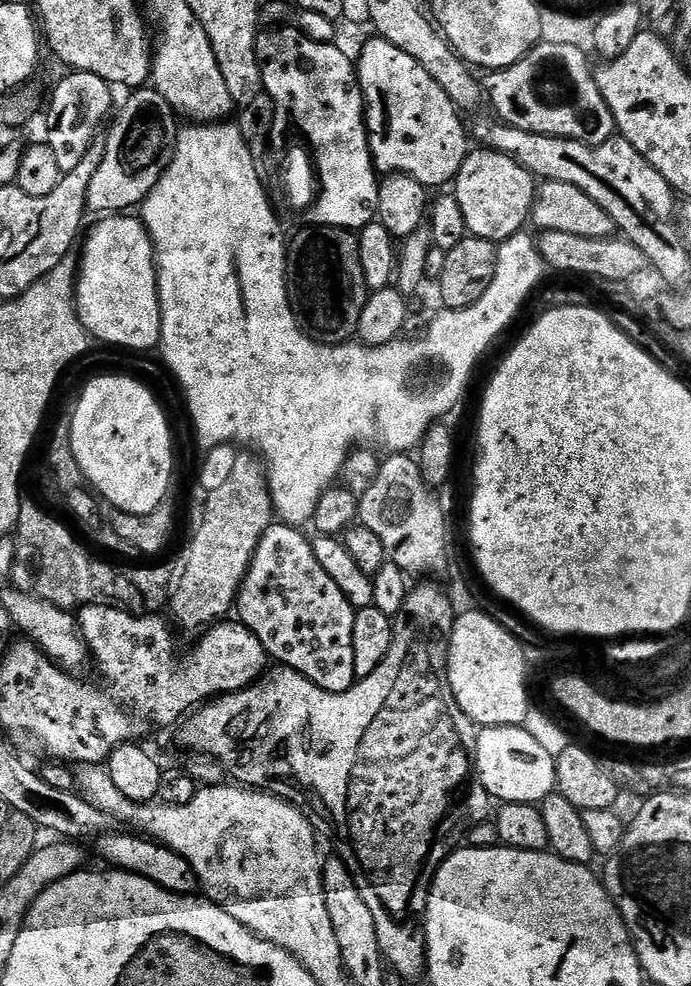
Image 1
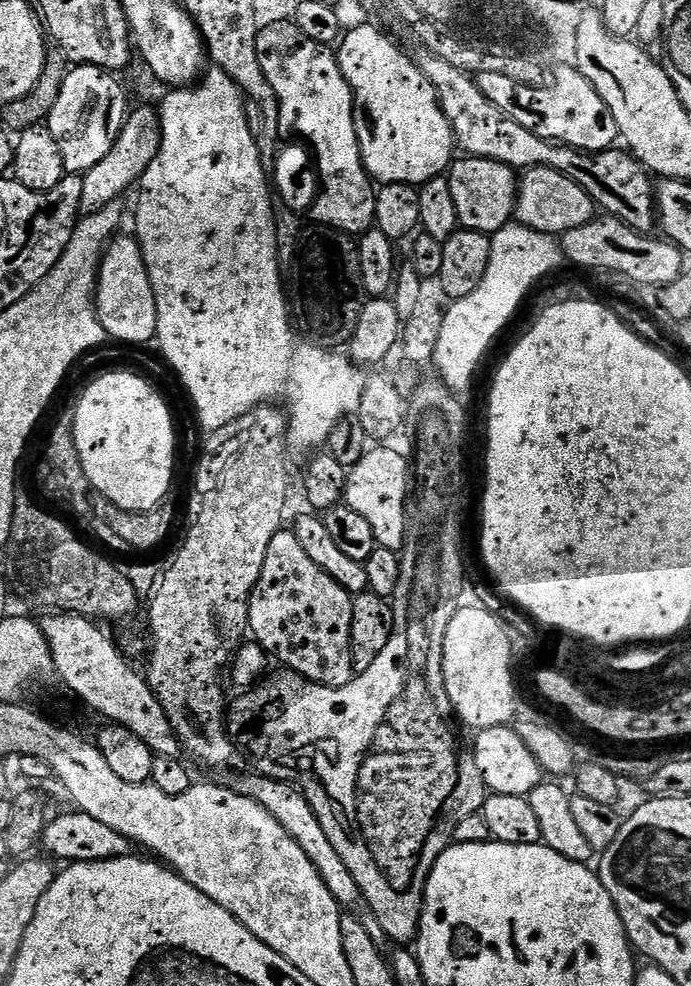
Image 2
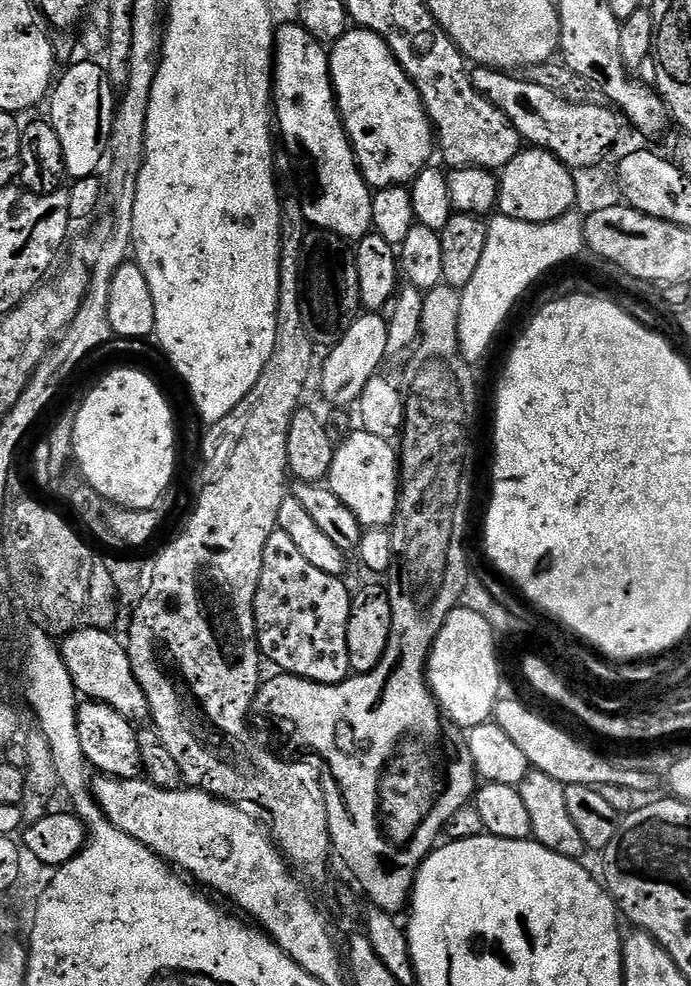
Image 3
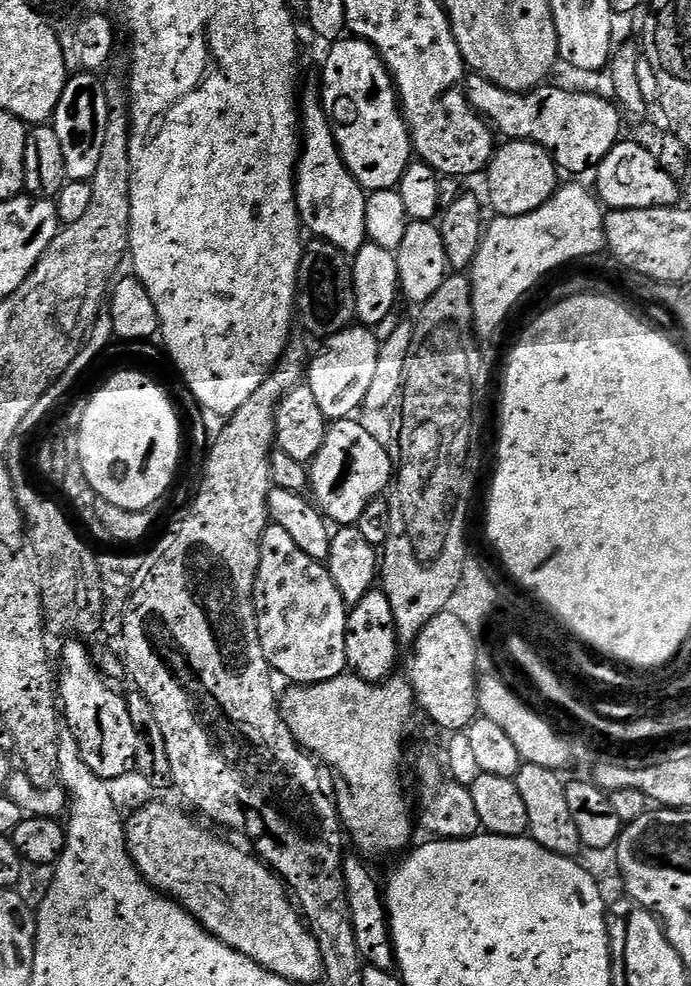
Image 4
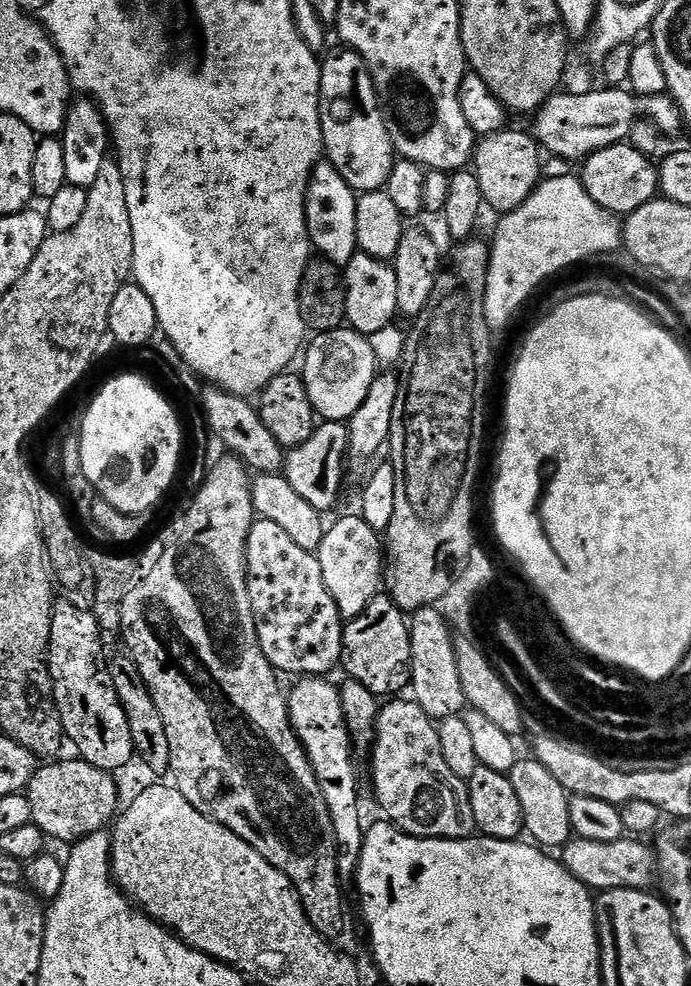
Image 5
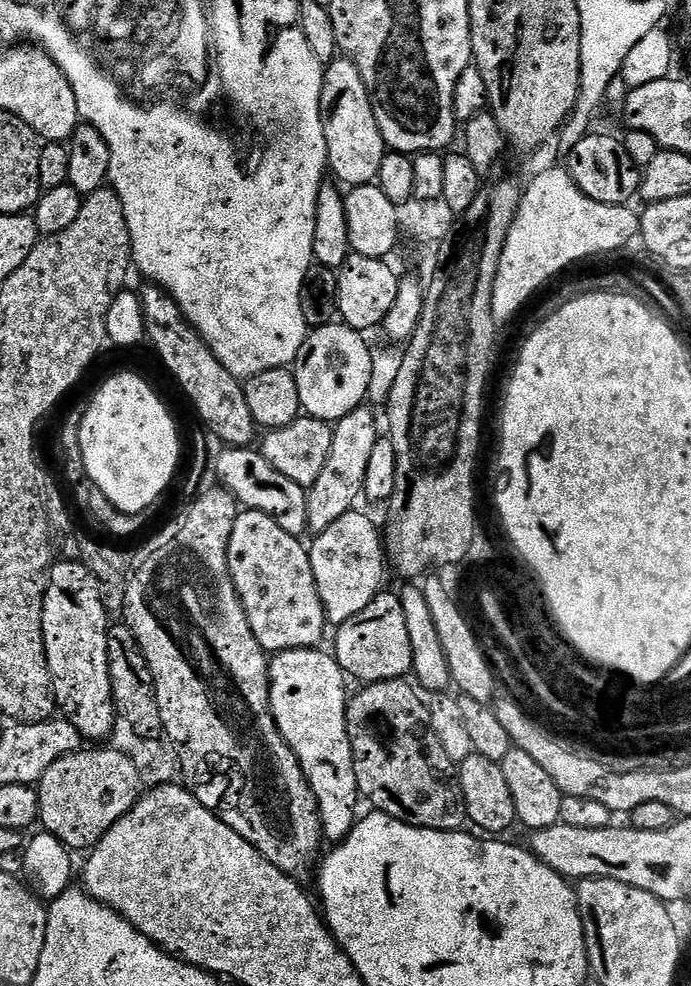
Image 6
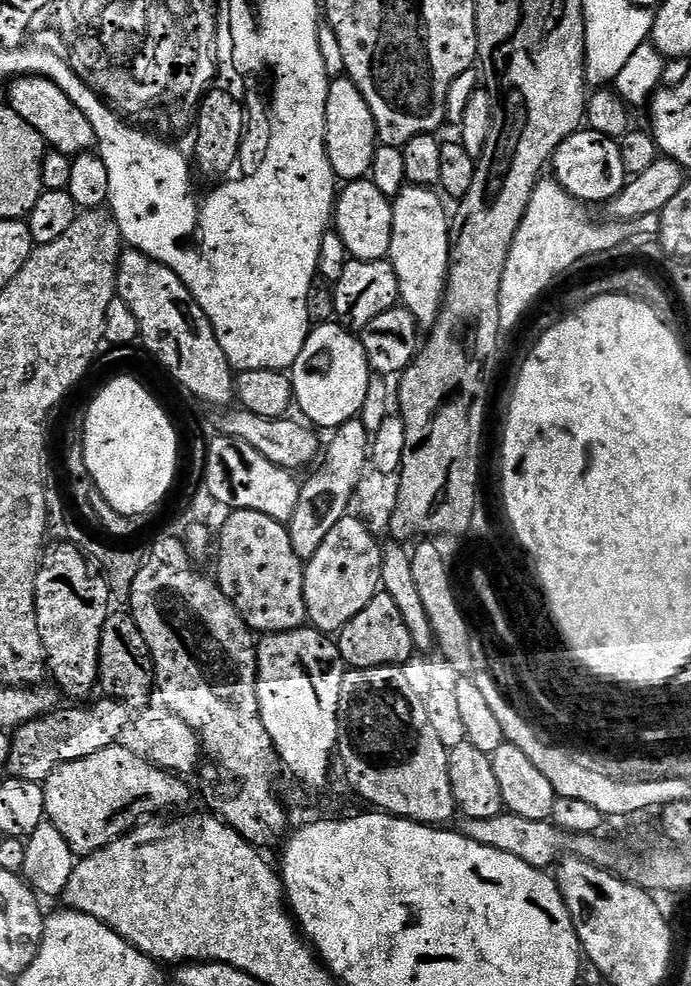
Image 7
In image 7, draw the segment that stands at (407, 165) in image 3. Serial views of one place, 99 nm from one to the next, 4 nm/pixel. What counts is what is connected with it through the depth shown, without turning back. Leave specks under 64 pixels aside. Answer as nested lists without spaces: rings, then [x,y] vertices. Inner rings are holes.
[[[347,75],[333,79],[326,94],[326,150],[337,181],[365,179],[371,173],[377,147],[374,114],[370,114],[366,98]]]

